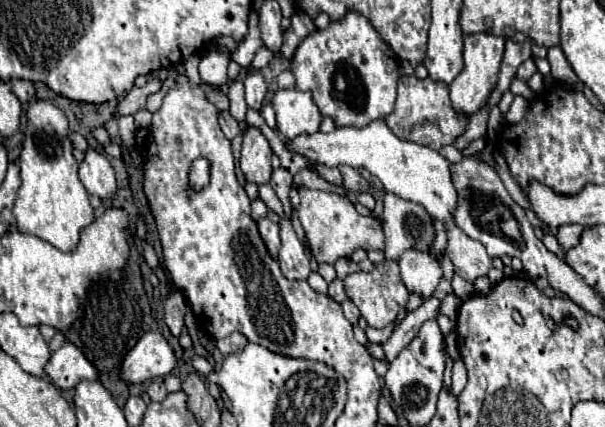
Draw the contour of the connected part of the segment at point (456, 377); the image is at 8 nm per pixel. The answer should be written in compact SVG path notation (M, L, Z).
M457 360L457 362L453 364L453 388L451 388L451 392L453 392L455 398L457 398L457 396L461 394L461 390L465 388L465 382L467 382L465 366L463 366L461 360Z

